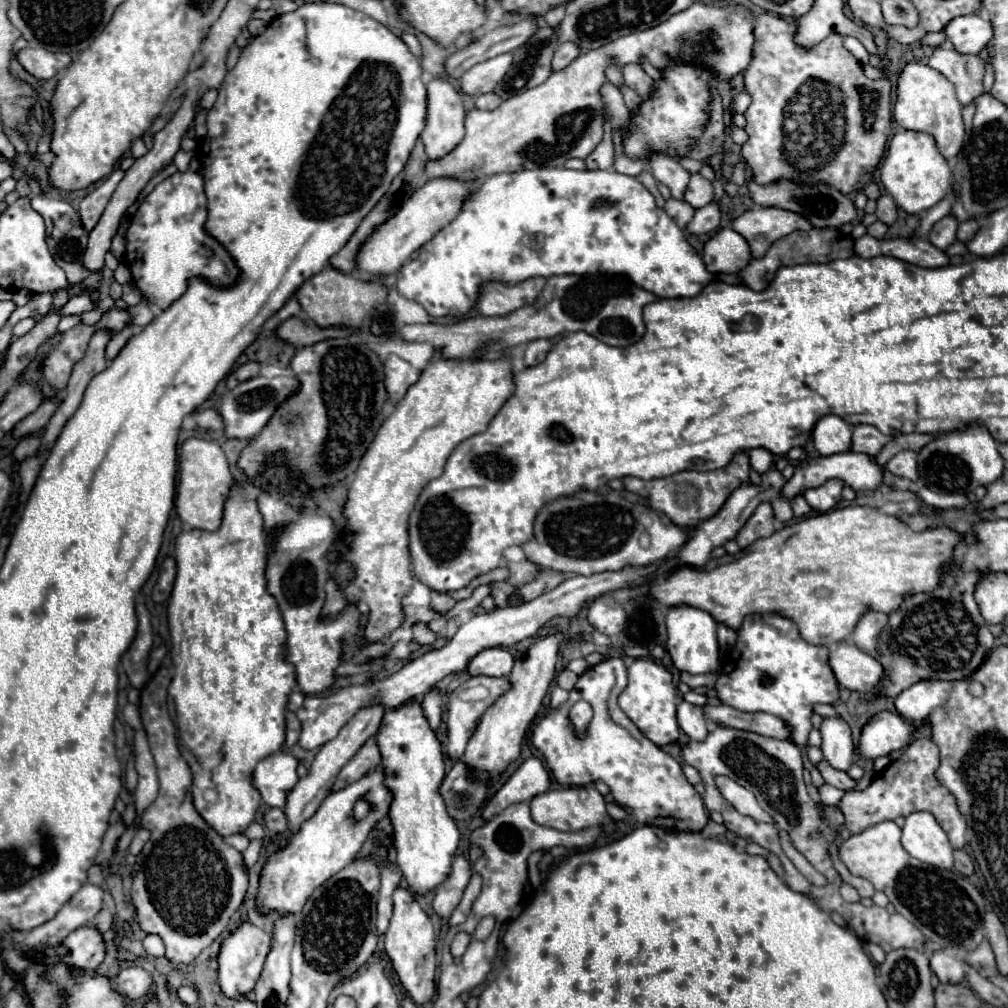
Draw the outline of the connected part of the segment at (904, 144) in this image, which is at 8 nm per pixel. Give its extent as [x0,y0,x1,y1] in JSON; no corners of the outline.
[880,131,952,215]

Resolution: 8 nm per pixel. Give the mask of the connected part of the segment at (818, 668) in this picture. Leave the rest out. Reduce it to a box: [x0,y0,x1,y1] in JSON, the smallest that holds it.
[716,615,840,747]

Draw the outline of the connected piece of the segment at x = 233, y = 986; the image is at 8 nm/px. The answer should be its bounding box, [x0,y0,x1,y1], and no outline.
[218,921,270,997]

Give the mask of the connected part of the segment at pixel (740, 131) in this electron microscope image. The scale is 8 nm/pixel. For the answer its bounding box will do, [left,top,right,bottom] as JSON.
[729,106,748,145]

